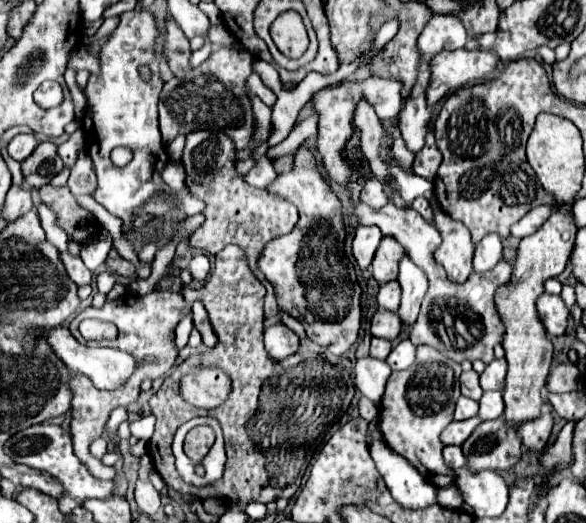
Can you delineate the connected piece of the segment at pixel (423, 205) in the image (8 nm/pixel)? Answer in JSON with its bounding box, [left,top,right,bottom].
[412,197,434,221]

